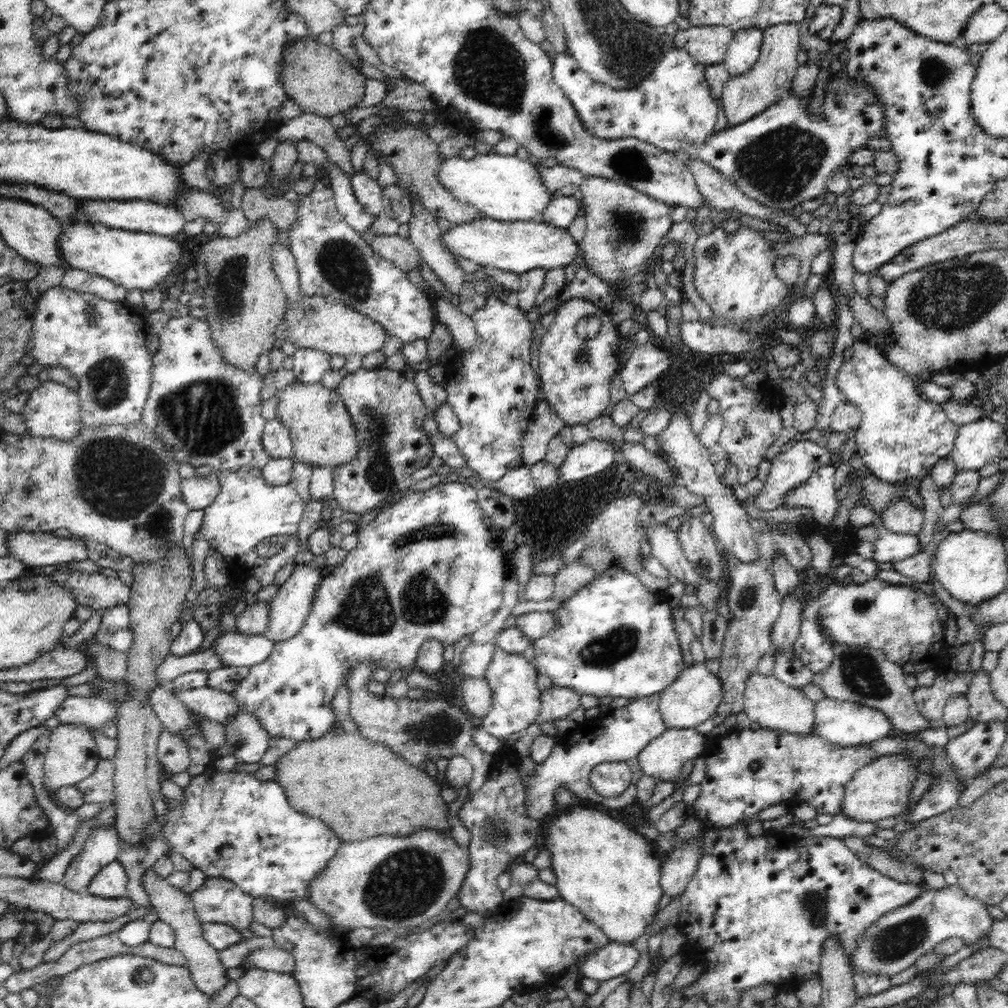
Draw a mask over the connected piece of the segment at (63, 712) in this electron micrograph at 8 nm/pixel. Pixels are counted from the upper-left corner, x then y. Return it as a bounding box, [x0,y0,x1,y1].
[54,696,119,730]

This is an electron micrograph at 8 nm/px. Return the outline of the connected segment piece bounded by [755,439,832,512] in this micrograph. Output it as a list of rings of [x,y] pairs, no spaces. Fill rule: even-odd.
[[[799,440],[784,454],[779,453],[774,459],[771,460],[771,469],[769,470],[767,479],[763,483],[760,493],[755,498],[755,504],[758,509],[767,512],[768,510],[776,510],[780,508],[782,496],[790,490],[794,490],[796,486],[804,484],[816,470],[822,466],[831,464],[832,453],[829,452],[824,446],[817,444],[810,440]]]

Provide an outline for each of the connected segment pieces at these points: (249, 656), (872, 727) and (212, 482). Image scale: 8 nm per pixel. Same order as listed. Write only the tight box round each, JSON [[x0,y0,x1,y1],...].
[[215,629,275,667],[814,697,894,748],[180,471,220,510]]

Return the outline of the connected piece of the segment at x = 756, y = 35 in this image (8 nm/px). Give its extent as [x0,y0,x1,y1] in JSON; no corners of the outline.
[723,27,764,77]

